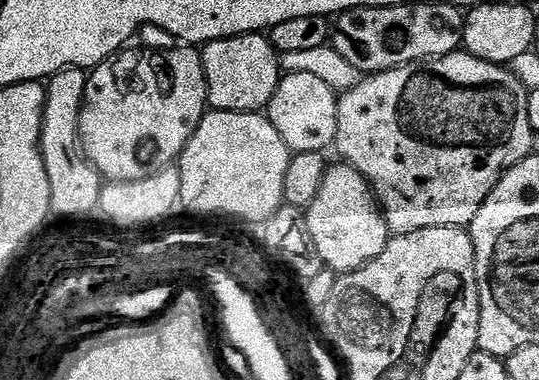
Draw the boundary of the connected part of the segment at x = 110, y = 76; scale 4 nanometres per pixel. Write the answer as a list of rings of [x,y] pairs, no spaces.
[[[125,47],[113,57],[108,57],[102,64],[96,66],[87,74],[88,82],[84,92],[84,102],[80,108],[80,139],[79,146],[84,151],[84,156],[88,158],[91,165],[97,169],[101,178],[109,182],[114,181],[137,181],[143,177],[149,177],[152,173],[159,173],[160,170],[169,168],[184,152],[184,148],[190,143],[194,131],[200,126],[200,121],[204,118],[206,110],[209,108],[208,88],[206,87],[206,75],[204,74],[204,64],[200,58],[200,53],[192,47],[176,47],[180,49],[164,49],[159,53],[156,49],[132,49]]]

